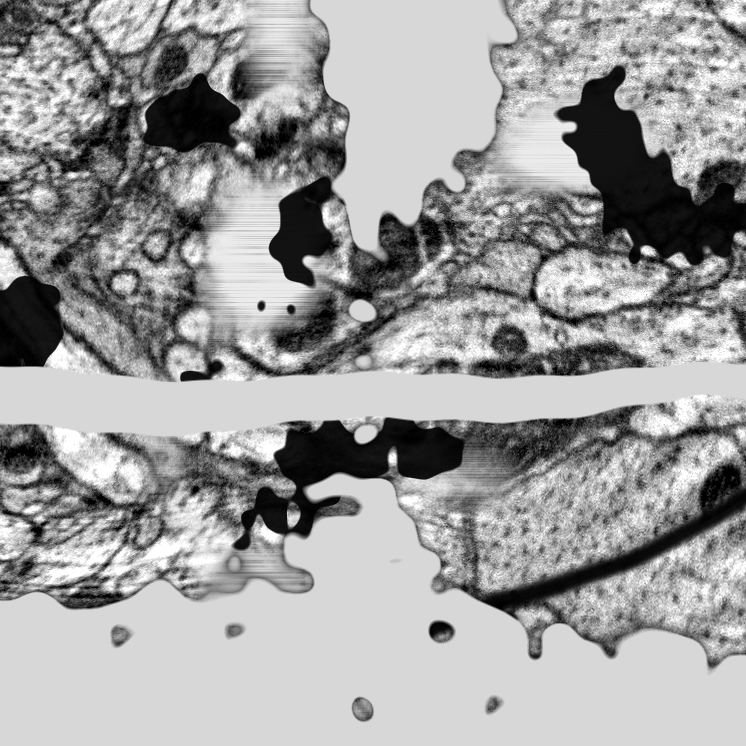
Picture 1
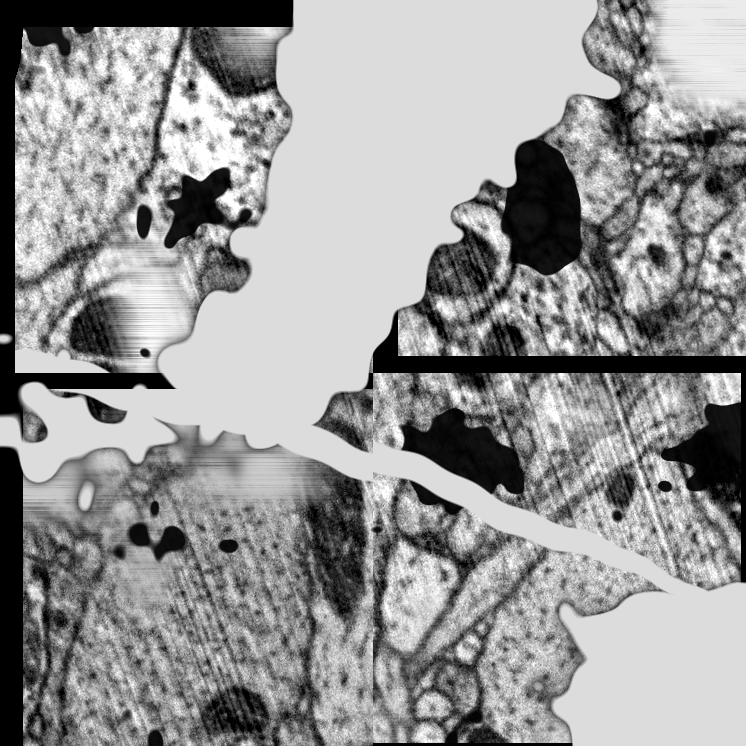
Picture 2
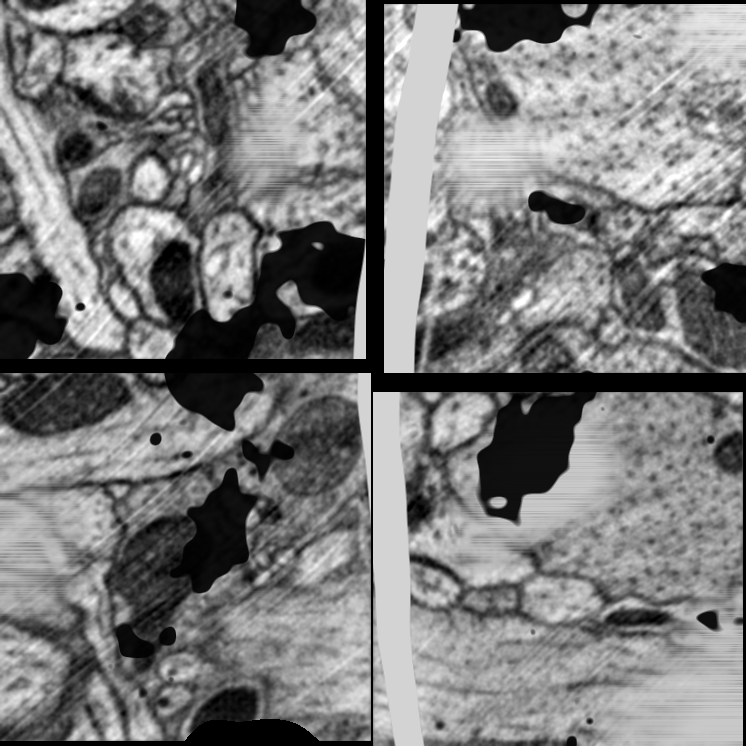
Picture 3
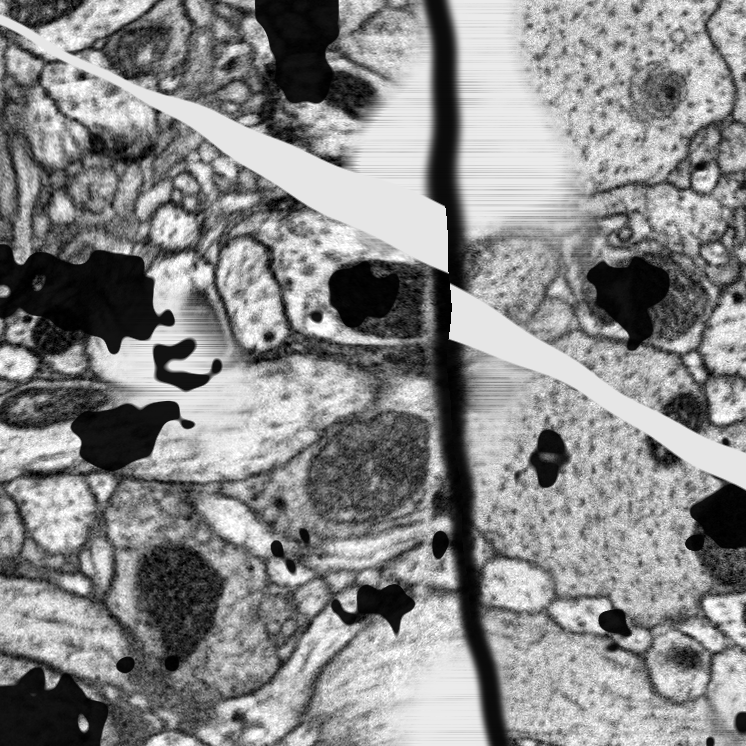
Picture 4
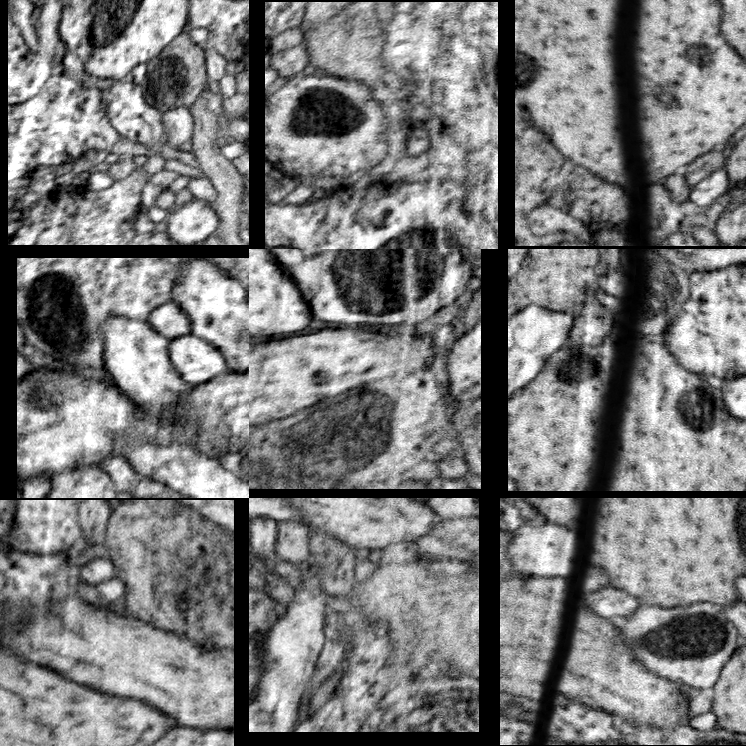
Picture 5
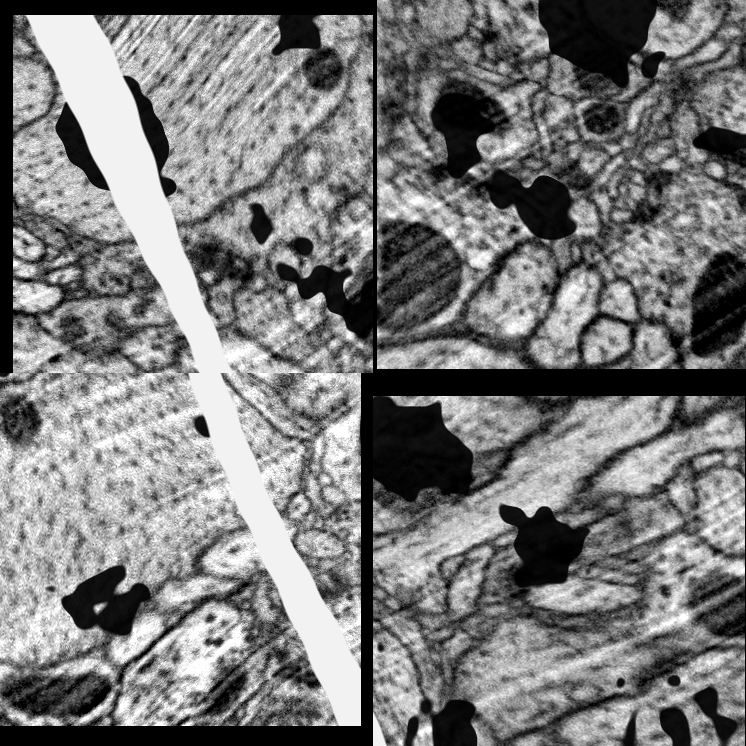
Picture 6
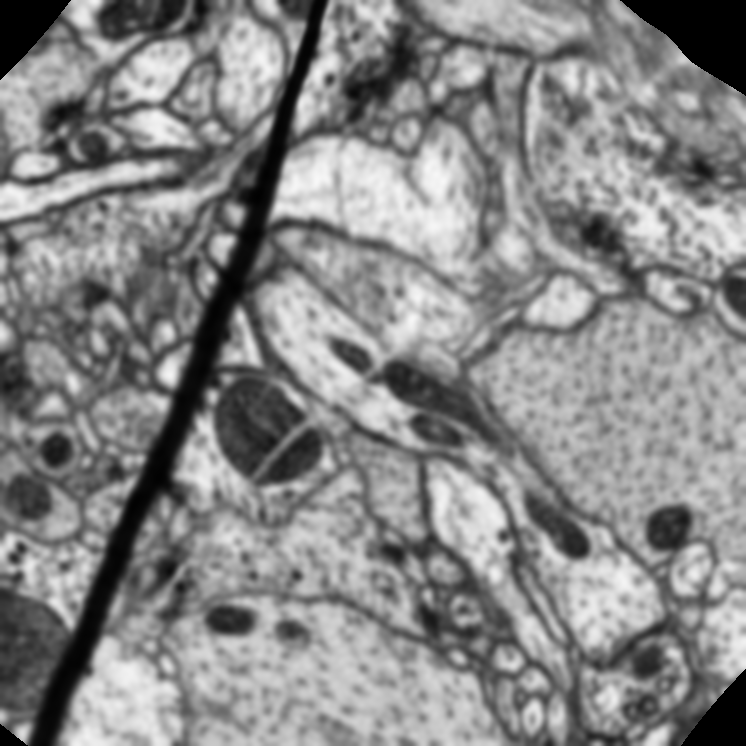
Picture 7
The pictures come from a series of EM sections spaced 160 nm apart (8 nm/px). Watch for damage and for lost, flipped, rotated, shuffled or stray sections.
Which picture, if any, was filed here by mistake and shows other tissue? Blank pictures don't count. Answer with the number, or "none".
none

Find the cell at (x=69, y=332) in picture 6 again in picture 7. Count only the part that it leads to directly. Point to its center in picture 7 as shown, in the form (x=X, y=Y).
(x=444, y=569)

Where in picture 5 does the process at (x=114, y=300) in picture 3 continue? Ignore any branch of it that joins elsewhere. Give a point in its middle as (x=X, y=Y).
(x=164, y=318)

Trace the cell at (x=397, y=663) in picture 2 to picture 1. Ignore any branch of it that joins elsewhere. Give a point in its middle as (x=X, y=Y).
(x=708, y=270)

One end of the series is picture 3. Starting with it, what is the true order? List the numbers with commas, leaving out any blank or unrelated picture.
3, 4, 5, 6, 7, 1, 2

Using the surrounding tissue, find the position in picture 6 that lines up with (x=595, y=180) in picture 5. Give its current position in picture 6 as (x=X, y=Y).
(x=237, y=201)

